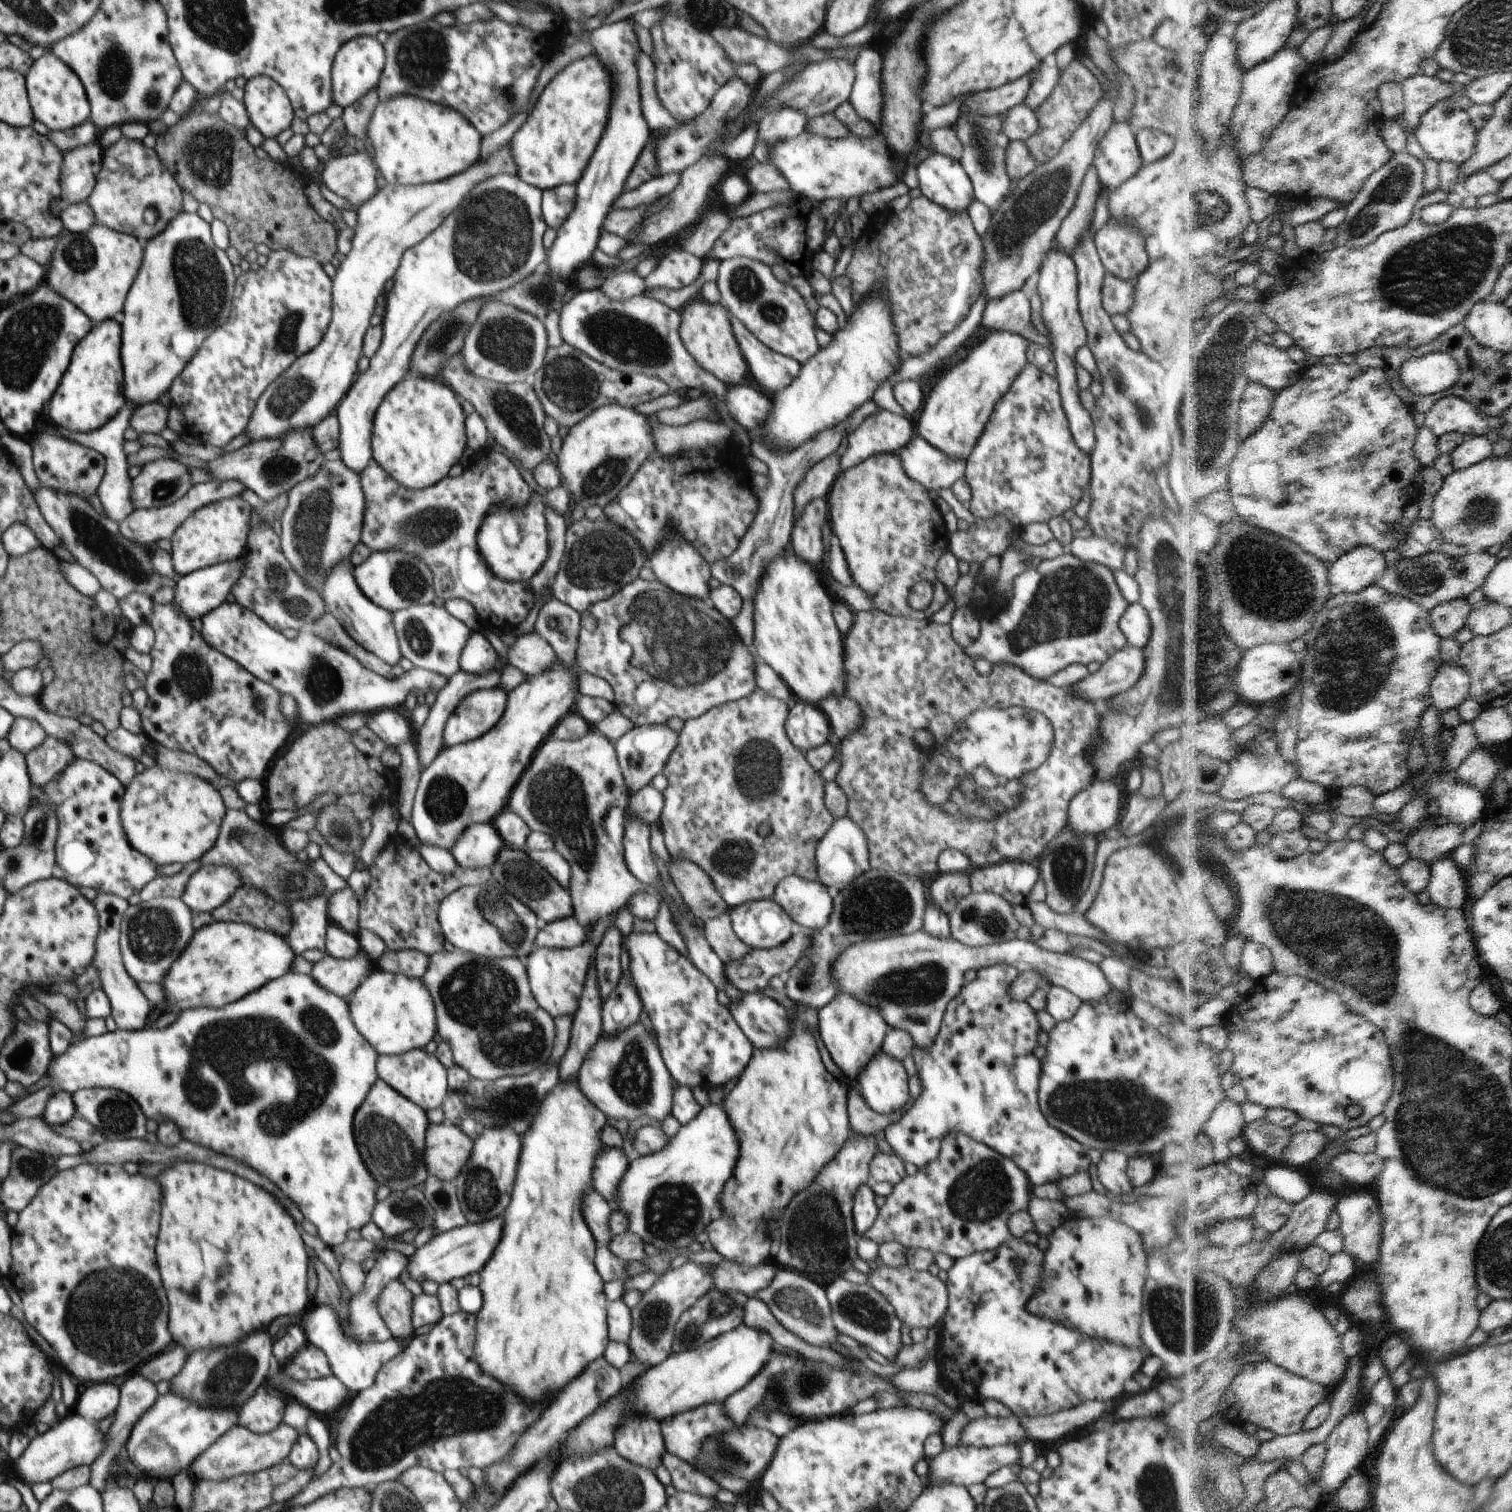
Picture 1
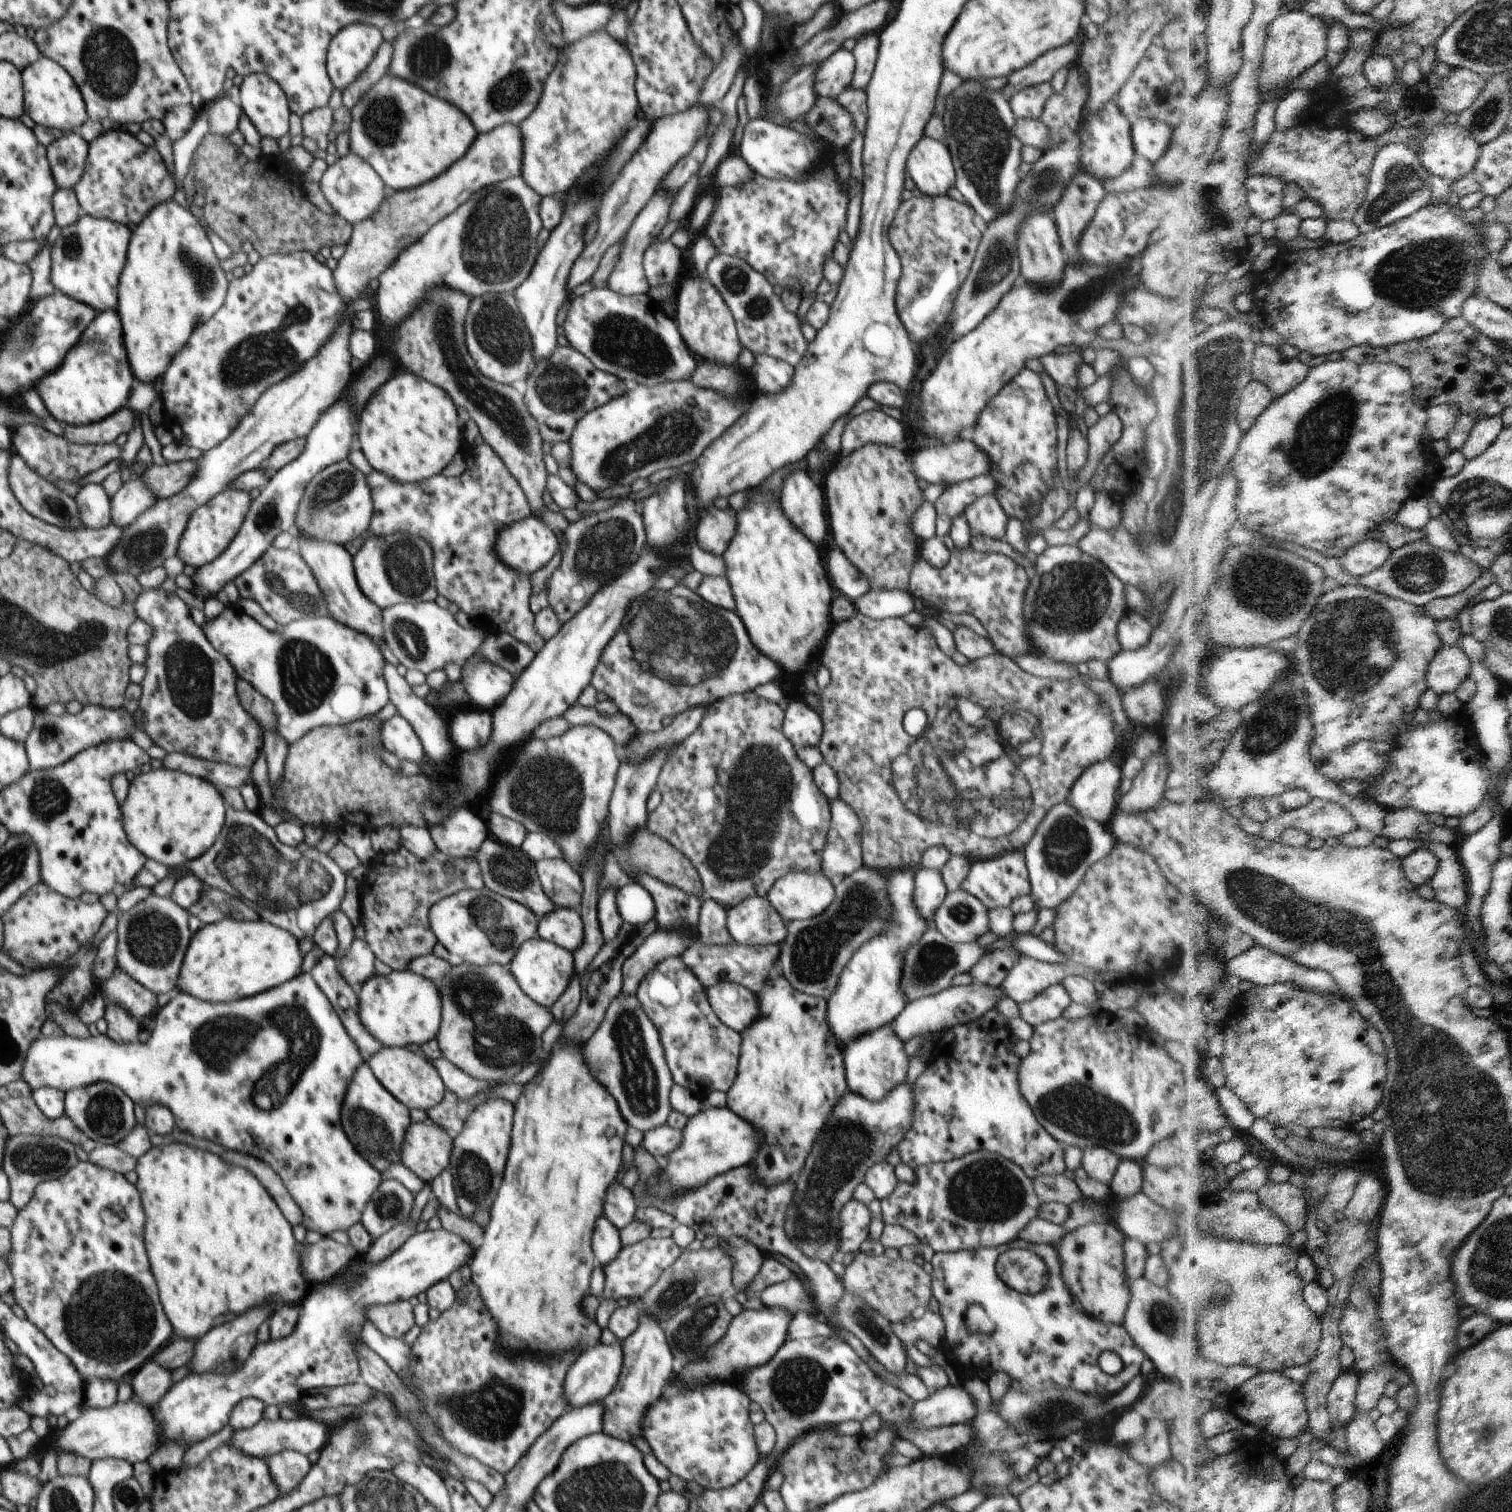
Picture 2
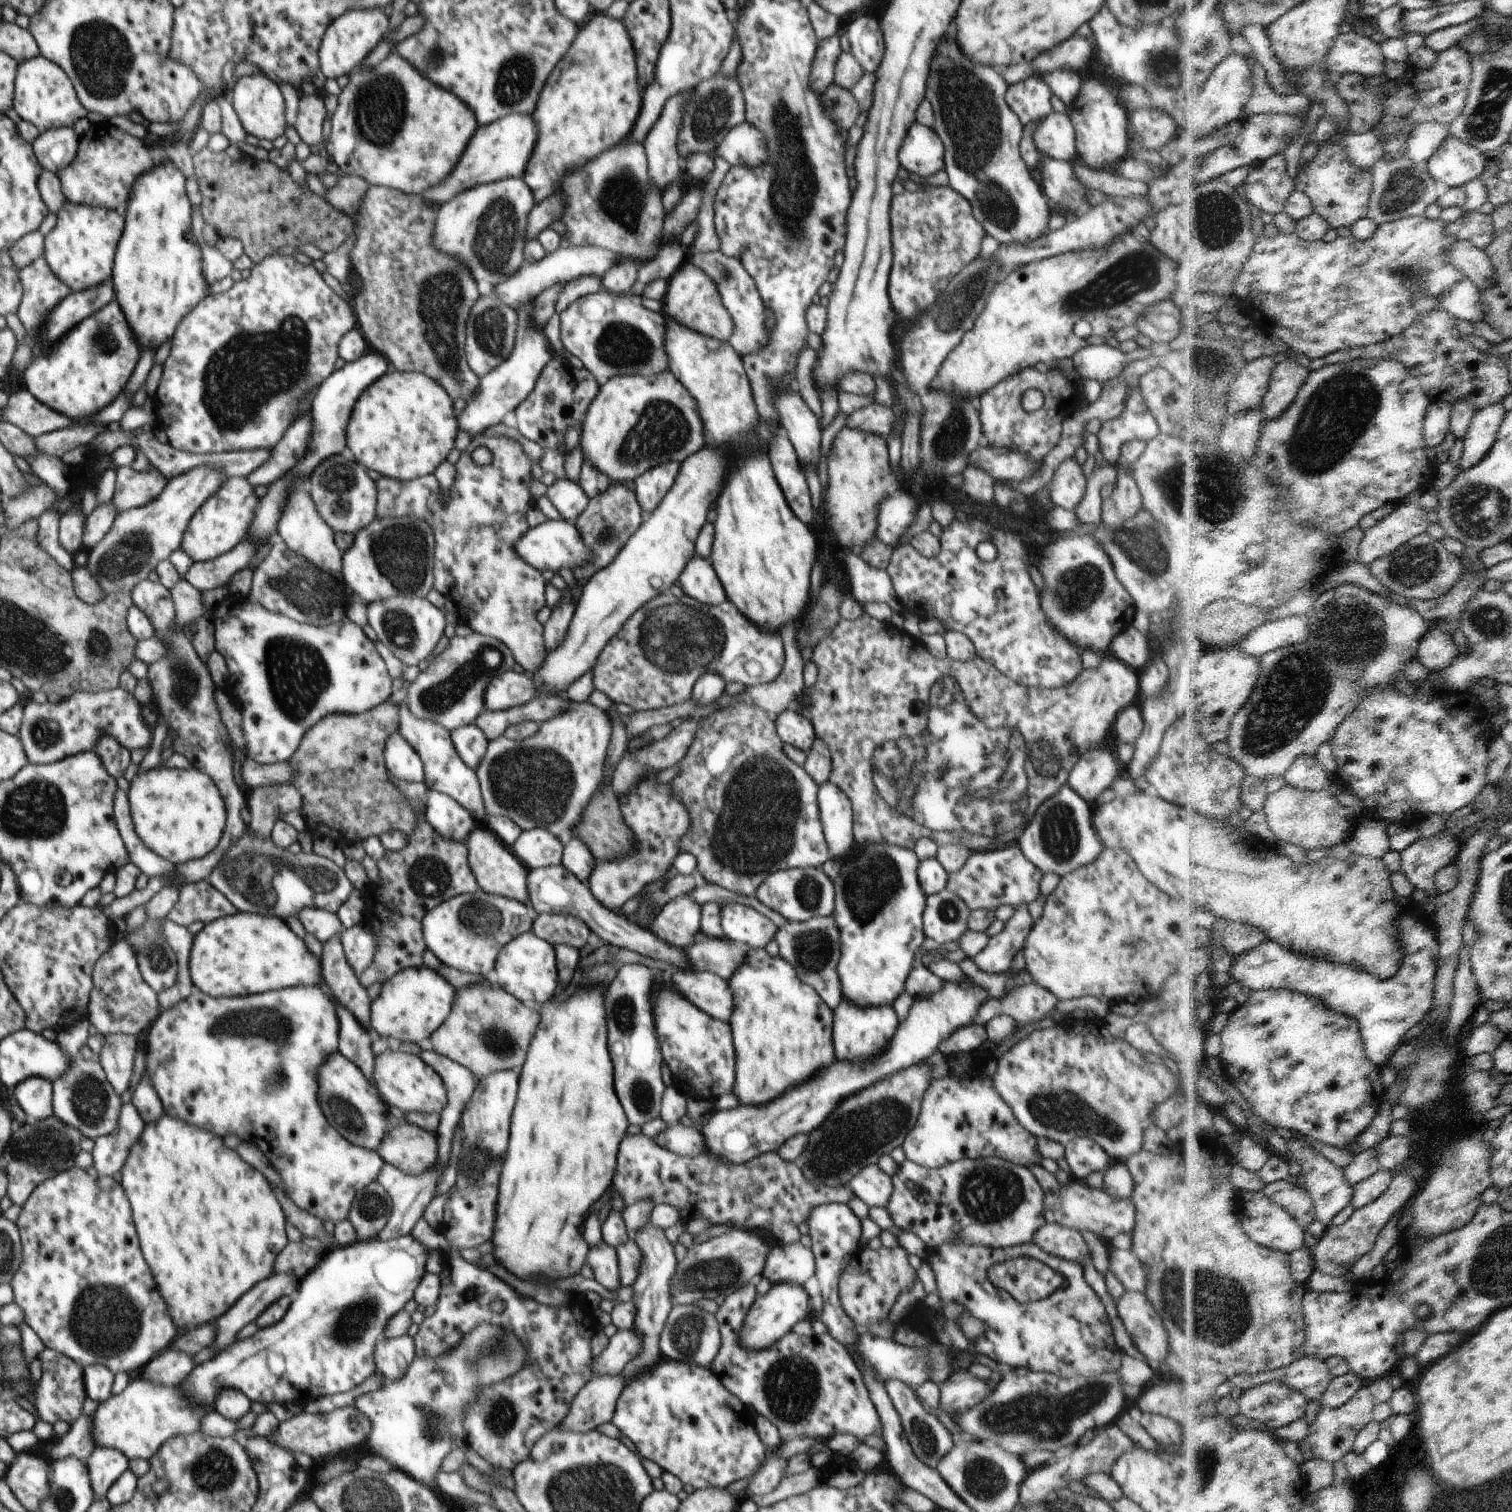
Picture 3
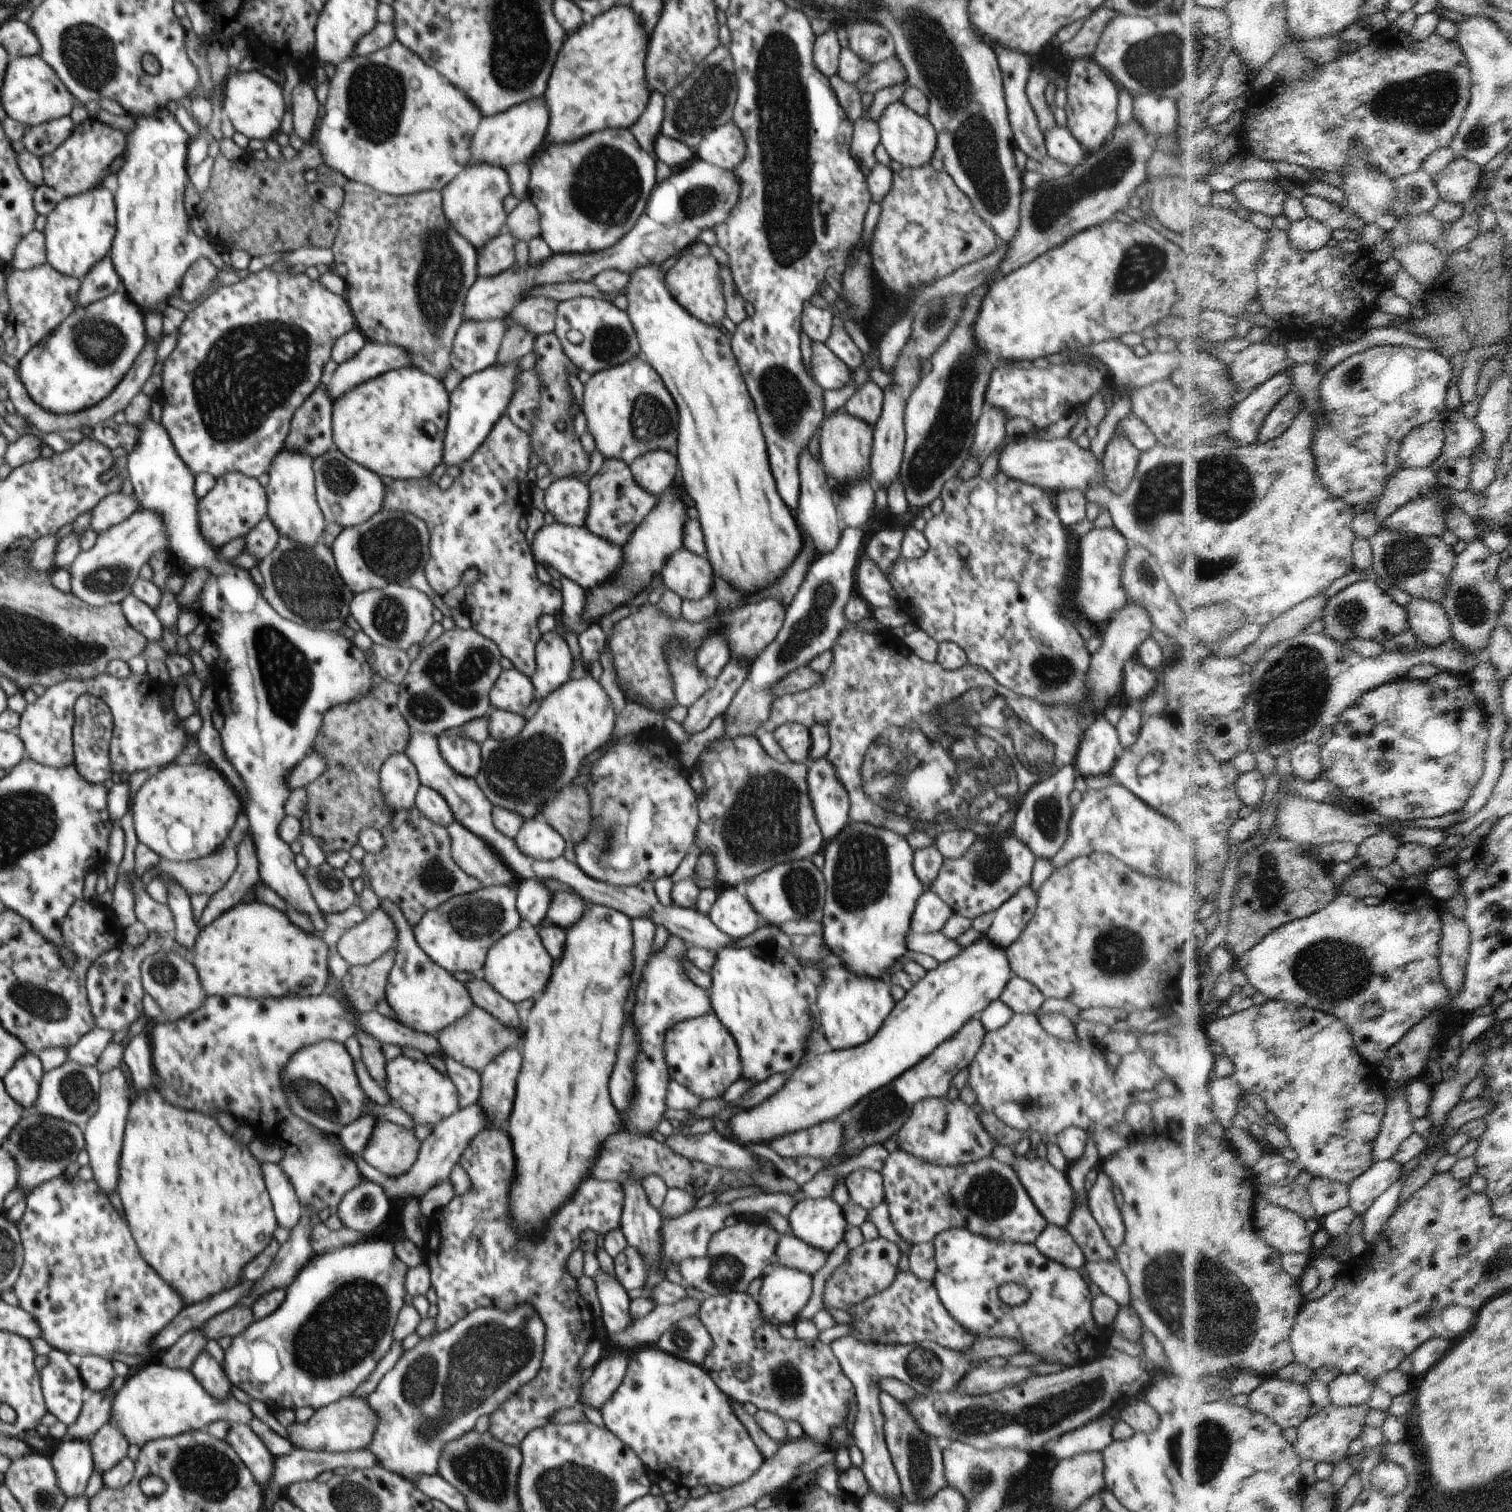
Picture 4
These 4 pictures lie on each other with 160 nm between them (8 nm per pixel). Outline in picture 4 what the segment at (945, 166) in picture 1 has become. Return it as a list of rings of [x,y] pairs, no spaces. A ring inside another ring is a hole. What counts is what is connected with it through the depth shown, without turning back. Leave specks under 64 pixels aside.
[[[904,102],[889,104],[881,114],[878,124],[880,144],[884,146],[890,159],[902,167],[918,167],[929,164],[937,154],[937,136],[927,116],[916,114]]]

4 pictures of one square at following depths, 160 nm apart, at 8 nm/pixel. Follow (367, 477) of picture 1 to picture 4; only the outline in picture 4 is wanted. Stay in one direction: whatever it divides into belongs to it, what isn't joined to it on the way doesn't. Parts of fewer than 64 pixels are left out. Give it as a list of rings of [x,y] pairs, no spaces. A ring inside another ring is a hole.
[[[502,414],[500,420],[494,424],[494,428],[490,430],[490,434],[484,443],[472,454],[471,458],[468,458],[464,464],[460,467],[460,476],[454,479],[454,484],[450,486],[448,490],[440,490],[437,484],[434,484],[430,478],[423,477],[415,480],[396,480],[390,484],[390,486],[385,486],[386,492],[384,492],[384,502],[382,502],[383,510],[394,510],[394,512],[408,512],[408,514],[414,514],[416,518],[424,520],[424,523],[427,526],[429,532],[429,548],[430,548],[430,559],[426,562],[424,566],[424,574],[426,576],[426,582],[430,584],[430,588],[434,594],[439,595],[441,598],[445,595],[450,589],[458,586],[460,582],[467,583],[466,588],[466,599],[463,604],[464,610],[467,612],[472,622],[472,627],[476,632],[482,634],[485,638],[492,640],[502,656],[506,657],[514,665],[514,669],[522,672],[528,677],[534,676],[536,672],[536,662],[534,660],[534,650],[538,640],[541,638],[540,630],[538,628],[538,619],[545,614],[556,616],[558,612],[562,609],[563,597],[561,590],[557,587],[557,584],[544,584],[540,582],[537,576],[536,564],[534,563],[533,556],[531,554],[531,548],[526,542],[526,536],[524,532],[520,530],[518,523],[520,519],[524,516],[524,504],[520,502],[520,496],[524,492],[530,494],[530,480],[528,479],[527,472],[529,471],[530,466],[530,455],[532,454],[532,446],[530,446],[530,438],[528,438],[528,433],[524,430],[520,430],[509,416]]]

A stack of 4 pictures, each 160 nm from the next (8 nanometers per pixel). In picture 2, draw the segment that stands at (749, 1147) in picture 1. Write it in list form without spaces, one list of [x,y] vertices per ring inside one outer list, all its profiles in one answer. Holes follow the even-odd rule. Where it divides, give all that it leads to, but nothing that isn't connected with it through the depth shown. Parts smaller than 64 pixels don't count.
[[[776,973],[764,982],[762,990],[754,994],[758,1000],[758,1018],[741,1033],[738,1071],[726,1094],[726,1102],[727,1108],[758,1130],[762,1144],[754,1156],[756,1166],[752,1168],[762,1184],[776,1186],[790,1180],[802,1170],[804,1160],[814,1146],[814,1140],[824,1128],[836,1102],[846,1092],[846,1076],[841,1047],[836,1048],[836,1040],[832,1042],[834,1036],[828,1034],[828,1006],[824,998],[799,992],[790,985],[786,976]],[[740,1236],[721,1242],[722,1250],[732,1258],[732,1285],[738,1292],[748,1290],[762,1267],[764,1253]]]

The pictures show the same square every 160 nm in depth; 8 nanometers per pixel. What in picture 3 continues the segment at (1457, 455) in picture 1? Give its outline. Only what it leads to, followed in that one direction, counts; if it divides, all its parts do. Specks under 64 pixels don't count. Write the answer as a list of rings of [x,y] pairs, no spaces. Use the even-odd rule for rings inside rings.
[[[1504,403],[1488,406],[1476,414],[1465,440],[1465,453],[1460,461],[1462,470],[1476,468],[1492,454],[1508,415]]]

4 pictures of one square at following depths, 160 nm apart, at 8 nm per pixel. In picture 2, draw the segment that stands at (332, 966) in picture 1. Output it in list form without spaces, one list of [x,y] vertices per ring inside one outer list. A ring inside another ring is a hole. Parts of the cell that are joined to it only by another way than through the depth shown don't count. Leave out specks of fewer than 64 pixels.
[[[355,937],[348,952],[337,960],[338,972],[350,986],[357,989],[375,975],[374,962],[376,956],[368,942]]]

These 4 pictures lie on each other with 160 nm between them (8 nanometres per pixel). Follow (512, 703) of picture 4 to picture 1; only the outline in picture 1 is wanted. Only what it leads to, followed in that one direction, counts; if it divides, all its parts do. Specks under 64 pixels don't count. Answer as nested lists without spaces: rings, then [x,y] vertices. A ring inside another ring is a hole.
[[[472,631],[459,659],[459,668],[467,673],[484,675],[492,669],[504,669],[492,644],[480,631]]]

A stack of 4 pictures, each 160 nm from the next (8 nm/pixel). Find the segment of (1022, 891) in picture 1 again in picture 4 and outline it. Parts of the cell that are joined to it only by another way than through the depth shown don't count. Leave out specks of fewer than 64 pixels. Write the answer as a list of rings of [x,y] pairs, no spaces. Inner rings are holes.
[[[1011,833],[1006,838],[977,837],[966,850],[966,854],[962,854],[962,858],[943,859],[936,880],[927,887],[927,890],[942,898],[942,902],[946,902],[952,908],[954,915],[974,919],[980,914],[993,914],[1022,886],[1031,884],[1036,857],[1024,842],[1020,842]]]

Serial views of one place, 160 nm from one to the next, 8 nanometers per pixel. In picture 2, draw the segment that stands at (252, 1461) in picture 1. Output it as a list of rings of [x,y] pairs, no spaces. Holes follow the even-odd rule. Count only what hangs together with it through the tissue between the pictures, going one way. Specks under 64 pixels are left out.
[[[301,1416],[296,1420],[276,1420],[268,1421],[262,1419],[252,1428],[244,1430],[233,1430],[232,1437],[228,1443],[234,1446],[238,1452],[246,1454],[246,1456],[254,1456],[254,1458],[266,1459],[272,1454],[279,1454],[284,1450],[294,1450],[308,1456],[312,1452],[320,1452],[330,1440],[332,1426],[328,1426],[324,1422],[312,1420],[310,1417]]]

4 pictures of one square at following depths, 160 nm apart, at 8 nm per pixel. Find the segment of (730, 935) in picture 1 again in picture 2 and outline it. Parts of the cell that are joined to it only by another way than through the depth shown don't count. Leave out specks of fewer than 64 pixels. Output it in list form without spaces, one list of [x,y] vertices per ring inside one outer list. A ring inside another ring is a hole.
[[[703,899],[698,918],[698,941],[710,945],[726,945],[733,942],[726,928],[727,908],[713,899]]]

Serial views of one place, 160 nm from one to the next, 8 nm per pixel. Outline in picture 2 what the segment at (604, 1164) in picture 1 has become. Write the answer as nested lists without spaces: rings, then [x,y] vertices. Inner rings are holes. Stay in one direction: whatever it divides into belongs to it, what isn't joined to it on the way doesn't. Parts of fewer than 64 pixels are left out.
[[[612,1182],[606,1192],[603,1215],[608,1216],[616,1230],[622,1230],[631,1224],[636,1216],[637,1204],[634,1202],[632,1191],[620,1182]]]

